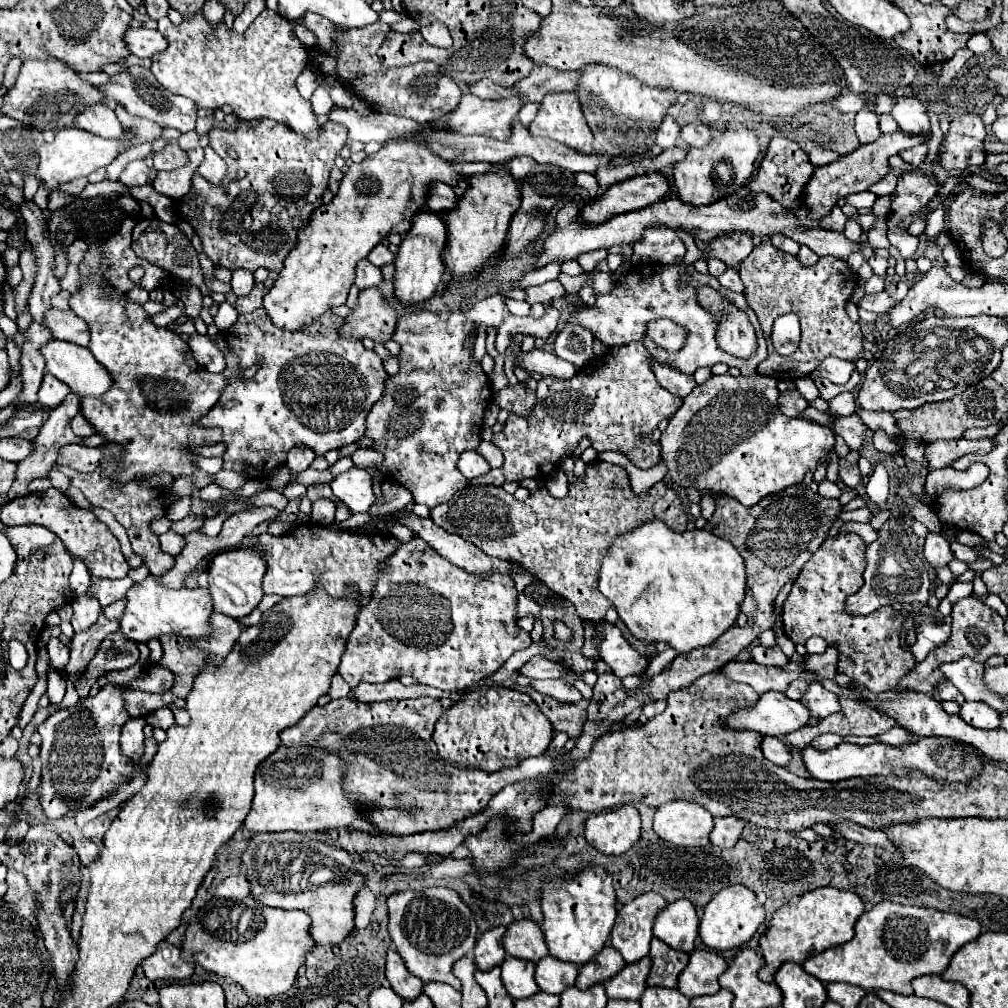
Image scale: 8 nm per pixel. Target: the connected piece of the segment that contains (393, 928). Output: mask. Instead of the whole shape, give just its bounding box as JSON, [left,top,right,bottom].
[388,887,476,991]

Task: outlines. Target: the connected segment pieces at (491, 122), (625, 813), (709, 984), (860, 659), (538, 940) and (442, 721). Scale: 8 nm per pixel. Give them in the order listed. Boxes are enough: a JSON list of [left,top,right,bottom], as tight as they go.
[[448,95,522,139],[586,805,640,855],[678,949,728,999],[782,533,914,693],[504,919,548,963],[434,685,554,771]]

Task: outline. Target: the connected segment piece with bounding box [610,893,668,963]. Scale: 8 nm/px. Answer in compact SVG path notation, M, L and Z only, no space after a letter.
M644 893L634 901L626 903L616 917L610 945L624 957L626 963L638 963L650 951L652 925L656 913L668 903L658 893Z

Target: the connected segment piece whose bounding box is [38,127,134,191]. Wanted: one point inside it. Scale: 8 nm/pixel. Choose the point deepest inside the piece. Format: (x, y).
(73, 153)

